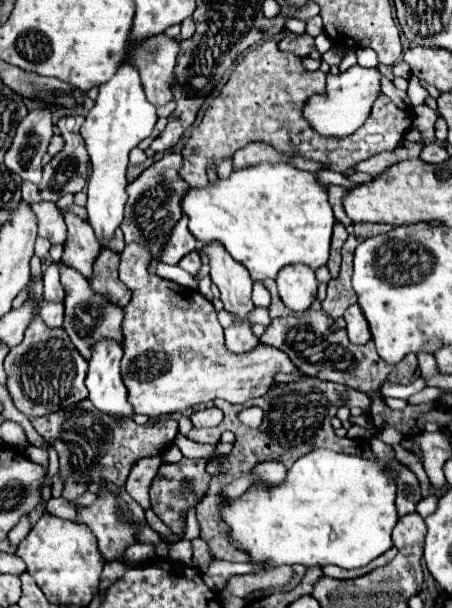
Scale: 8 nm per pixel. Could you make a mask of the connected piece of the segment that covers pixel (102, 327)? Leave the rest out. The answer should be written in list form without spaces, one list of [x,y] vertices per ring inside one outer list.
[[[59,263],[59,269],[61,269],[61,283],[63,283],[63,289],[67,295],[63,329],[67,331],[67,335],[71,337],[73,345],[83,355],[83,359],[85,361],[91,359],[91,347],[95,343],[99,343],[99,339],[115,339],[121,345],[123,343],[123,333],[121,333],[123,307],[115,307],[109,299],[103,299],[103,295],[99,295],[97,291],[91,291],[89,279],[75,273],[75,269],[69,269],[63,263]]]

